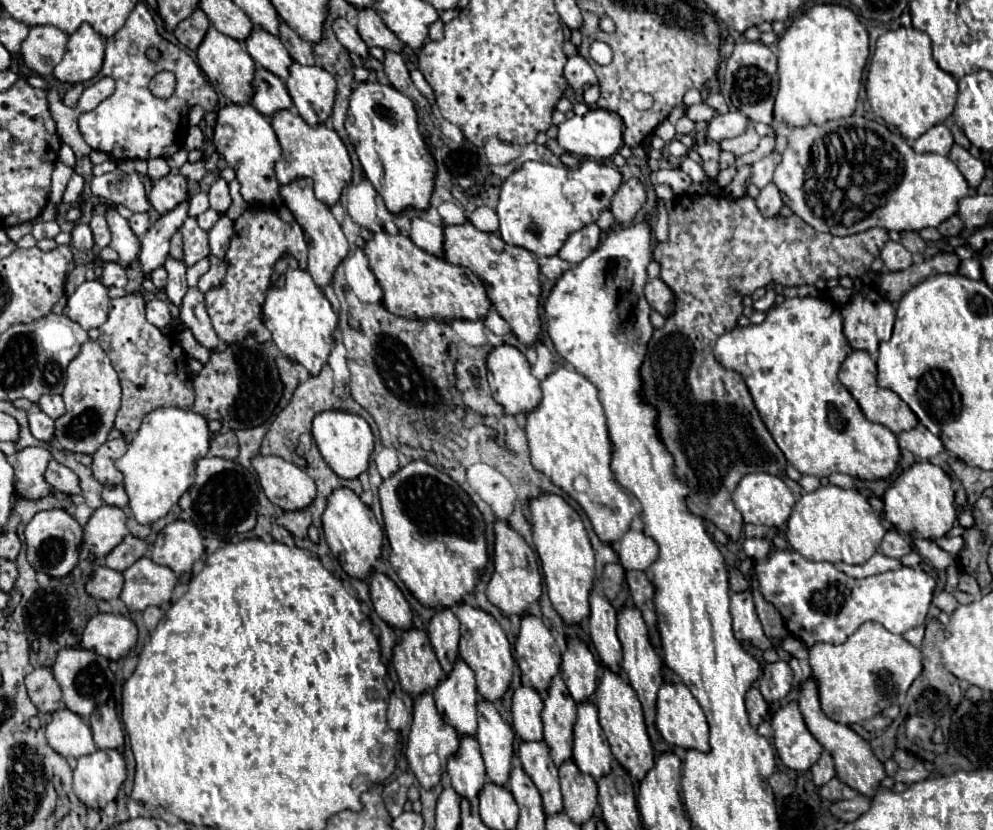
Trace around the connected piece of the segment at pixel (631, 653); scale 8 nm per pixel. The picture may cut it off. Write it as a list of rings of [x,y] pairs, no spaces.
[[[626,606],[622,612],[618,612],[618,638],[622,642],[622,648],[624,648],[624,660],[622,660],[622,668],[624,668],[624,674],[630,682],[630,686],[634,688],[640,704],[642,704],[642,710],[644,710],[644,722],[646,722],[646,728],[648,728],[648,736],[654,744],[654,750],[656,752],[672,752],[672,748],[660,738],[656,726],[654,726],[654,720],[656,720],[656,692],[658,688],[664,684],[662,680],[662,668],[664,668],[664,662],[662,658],[658,656],[658,652],[652,648],[650,644],[650,638],[648,638],[648,628],[642,620],[642,614],[640,610],[636,610],[634,606]]]

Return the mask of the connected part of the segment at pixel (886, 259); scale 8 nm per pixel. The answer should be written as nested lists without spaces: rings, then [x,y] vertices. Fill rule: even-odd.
[[[886,242],[882,254],[880,254],[884,266],[890,272],[898,272],[898,270],[906,270],[912,264],[912,254],[900,244],[900,242]]]

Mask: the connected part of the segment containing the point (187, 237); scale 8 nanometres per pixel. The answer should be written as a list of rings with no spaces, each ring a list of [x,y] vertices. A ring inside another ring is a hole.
[[[188,218],[182,228],[180,228],[180,234],[184,238],[184,264],[186,266],[192,266],[196,264],[198,260],[206,258],[210,254],[210,248],[208,248],[208,232],[204,232],[196,218]]]

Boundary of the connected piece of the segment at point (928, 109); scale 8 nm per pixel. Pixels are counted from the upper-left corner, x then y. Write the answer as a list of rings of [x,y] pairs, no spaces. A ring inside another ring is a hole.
[[[898,28],[878,38],[870,60],[866,94],[876,116],[898,128],[906,140],[916,140],[932,126],[942,124],[956,106],[956,80],[932,58],[928,34],[916,28]]]

